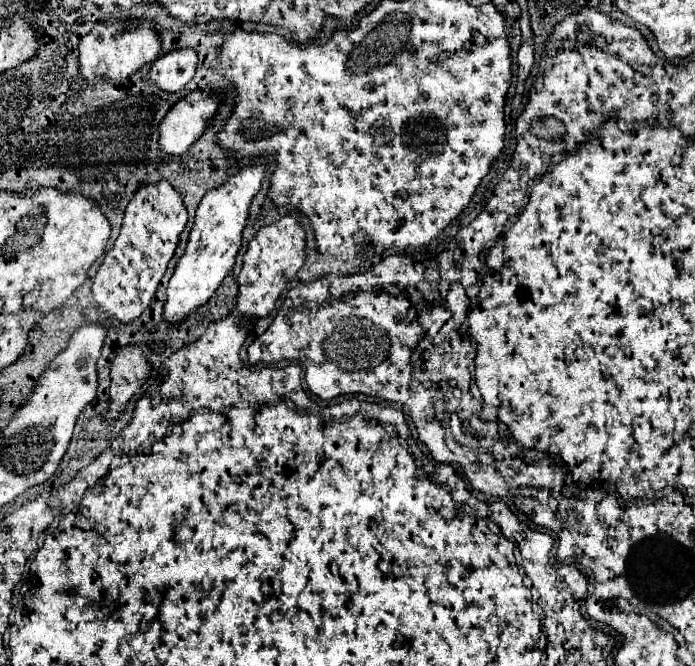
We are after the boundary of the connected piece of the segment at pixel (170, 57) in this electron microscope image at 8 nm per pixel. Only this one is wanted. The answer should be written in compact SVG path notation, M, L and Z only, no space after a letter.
M190 48L172 50L160 56L152 64L148 72L148 80L152 84L158 84L158 88L166 92L180 92L194 76L196 64L198 64L198 56L194 50Z

